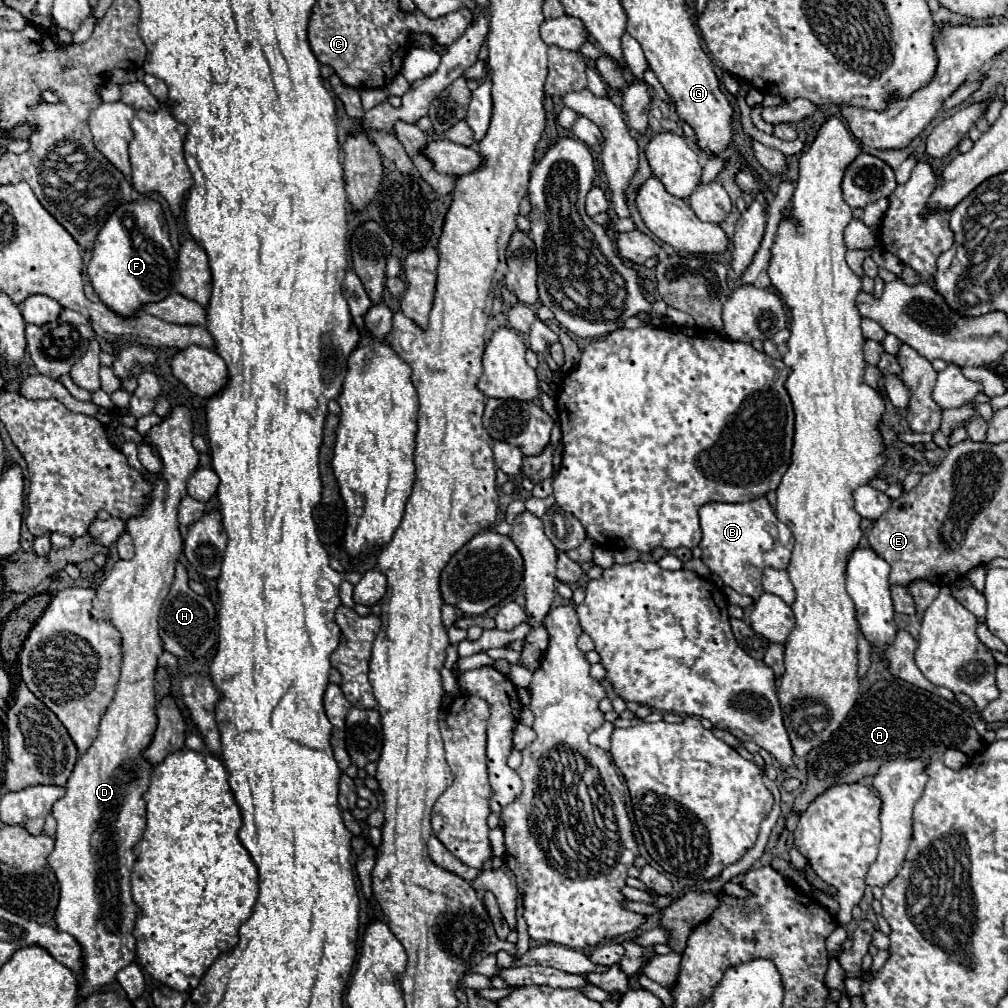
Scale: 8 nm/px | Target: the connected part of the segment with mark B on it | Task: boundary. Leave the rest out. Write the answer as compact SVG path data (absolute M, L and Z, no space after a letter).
M766 497L748 503L706 503L700 509L700 529L704 565L718 575L726 587L732 587L754 601L762 595L762 571L766 567L786 569L790 563L792 531L778 521Z

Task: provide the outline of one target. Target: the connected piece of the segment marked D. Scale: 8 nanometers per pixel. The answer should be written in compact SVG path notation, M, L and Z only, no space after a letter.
M176 405L170 409L168 417L162 417L158 425L154 425L148 435L142 439L146 445L154 445L158 449L162 471L160 475L148 473L144 465L138 461L138 445L136 443L124 443L122 453L126 455L128 463L142 473L146 481L152 483L150 491L150 503L142 507L142 513L136 517L130 517L126 521L126 529L134 541L136 553L130 561L118 561L110 575L98 585L98 593L94 599L92 617L96 619L108 619L120 633L122 633L122 675L116 687L116 695L104 713L100 721L100 731L88 753L78 759L68 783L66 783L66 795L58 799L52 807L52 815L58 821L56 831L56 845L54 851L48 855L48 863L56 873L56 879L60 883L60 901L56 907L56 929L70 933L78 945L82 947L82 977L78 981L78 995L88 997L100 987L114 981L116 973L130 965L136 957L136 939L132 935L132 927L136 921L138 905L132 899L130 891L130 875L132 867L136 863L134 845L142 839L146 819L144 819L144 793L148 791L148 781L152 767L142 757L142 749L148 747L152 739L152 731L156 729L156 709L154 709L154 673L158 667L158 655L164 651L162 639L158 635L158 613L164 597L168 595L168 589L174 581L174 567L182 553L182 535L178 531L178 503L186 495L186 481L198 467L198 451L192 447L192 433L194 421L192 413L184 405Z

